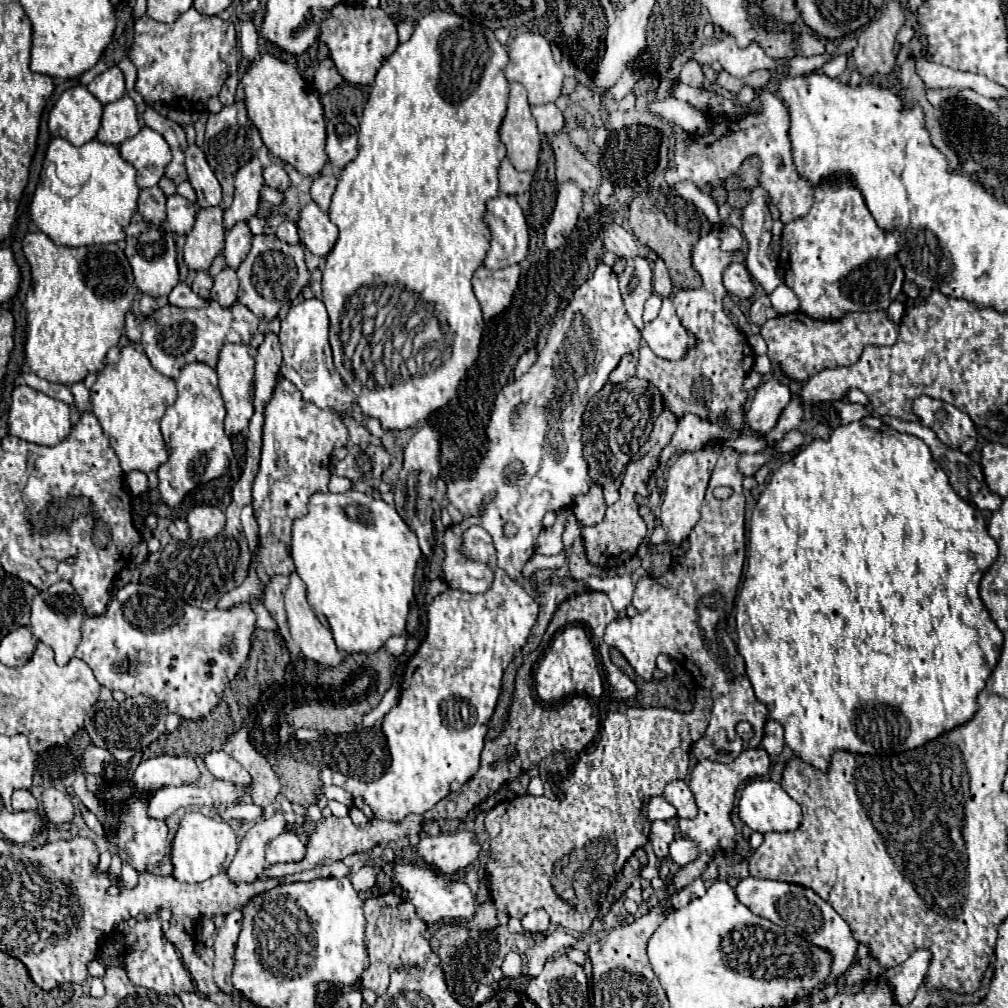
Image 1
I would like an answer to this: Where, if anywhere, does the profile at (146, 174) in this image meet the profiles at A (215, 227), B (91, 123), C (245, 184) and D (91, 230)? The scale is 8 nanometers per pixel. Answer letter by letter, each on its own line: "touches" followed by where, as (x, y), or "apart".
A: apart
B: apart
C: apart
D: touches (131, 164)

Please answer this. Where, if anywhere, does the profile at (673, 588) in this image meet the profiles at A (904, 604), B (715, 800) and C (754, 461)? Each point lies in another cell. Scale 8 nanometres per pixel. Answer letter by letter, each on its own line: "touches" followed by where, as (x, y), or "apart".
A: touches (749, 679)
B: touches (730, 758)
C: touches (738, 468)

